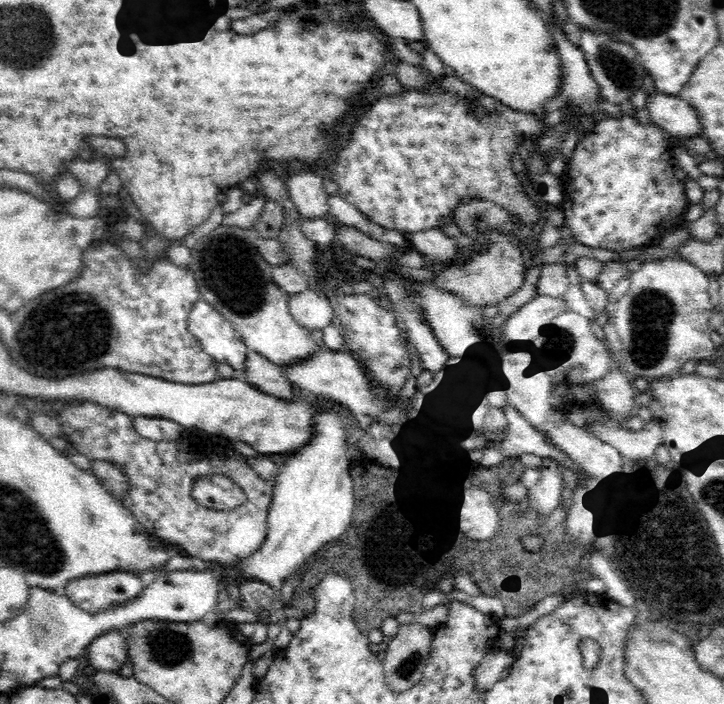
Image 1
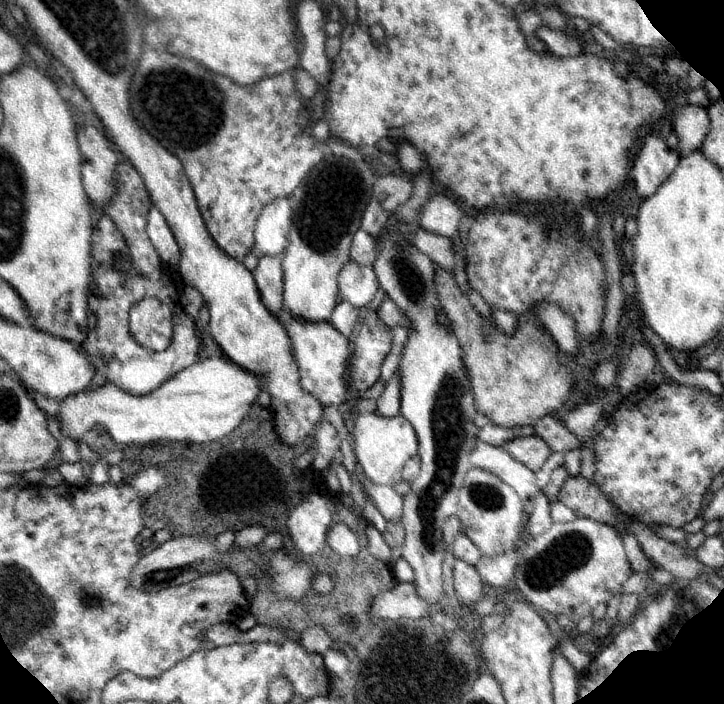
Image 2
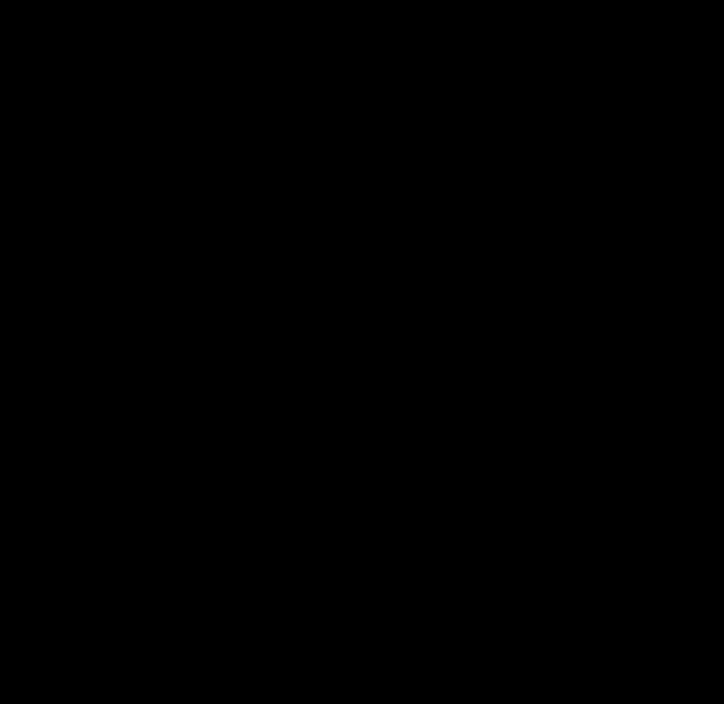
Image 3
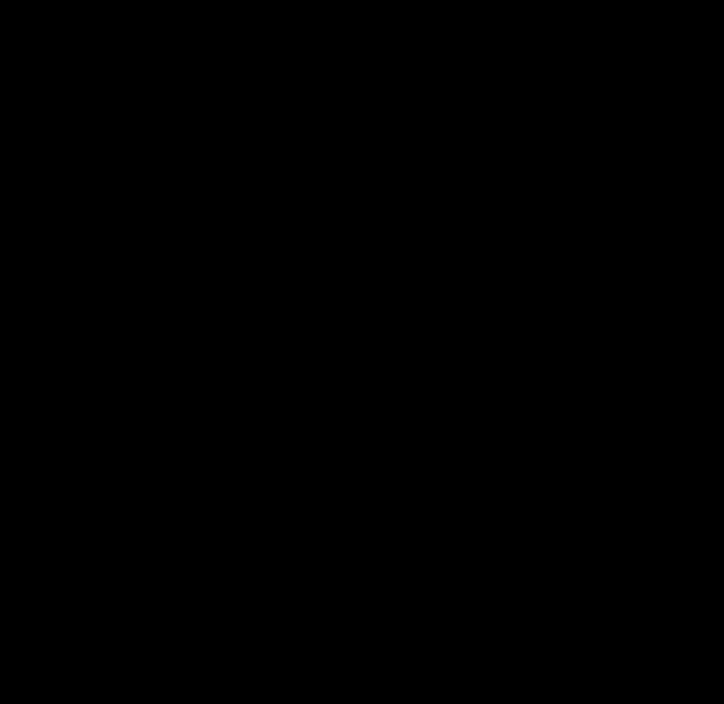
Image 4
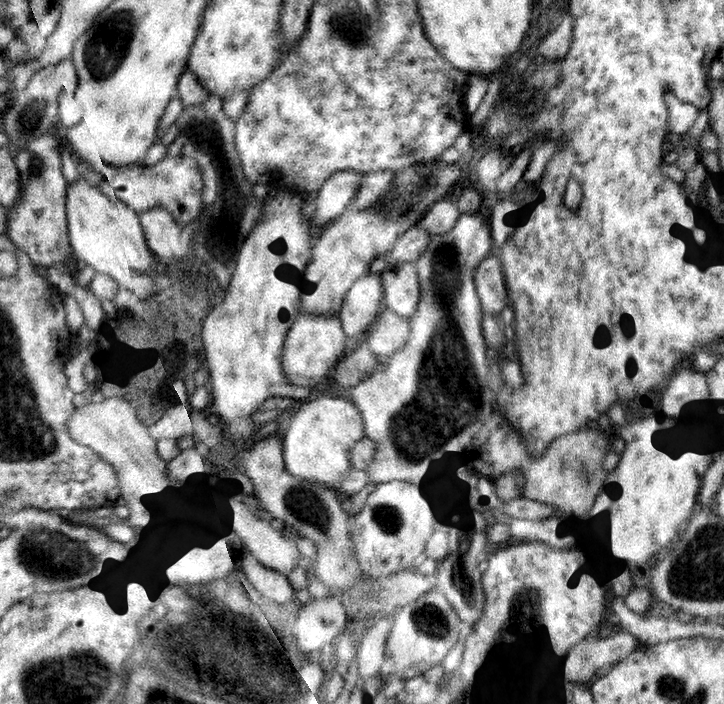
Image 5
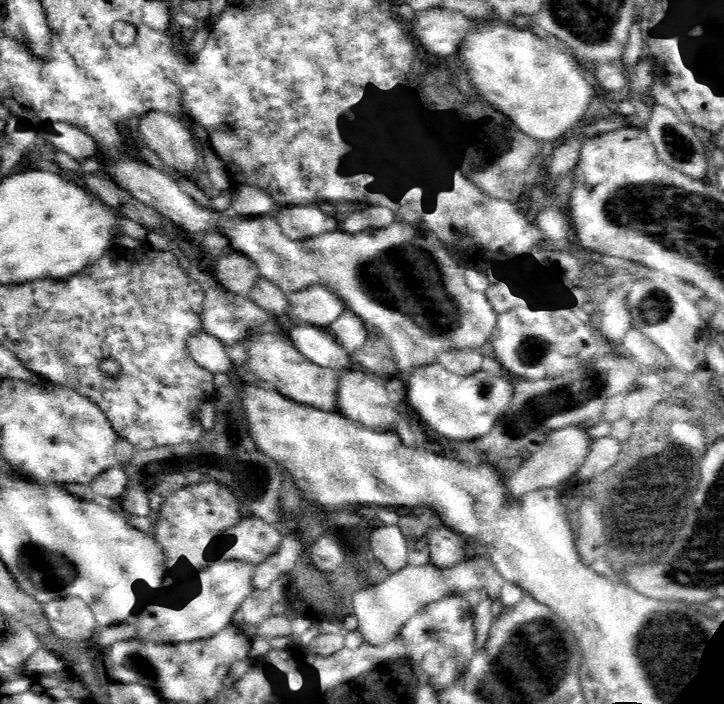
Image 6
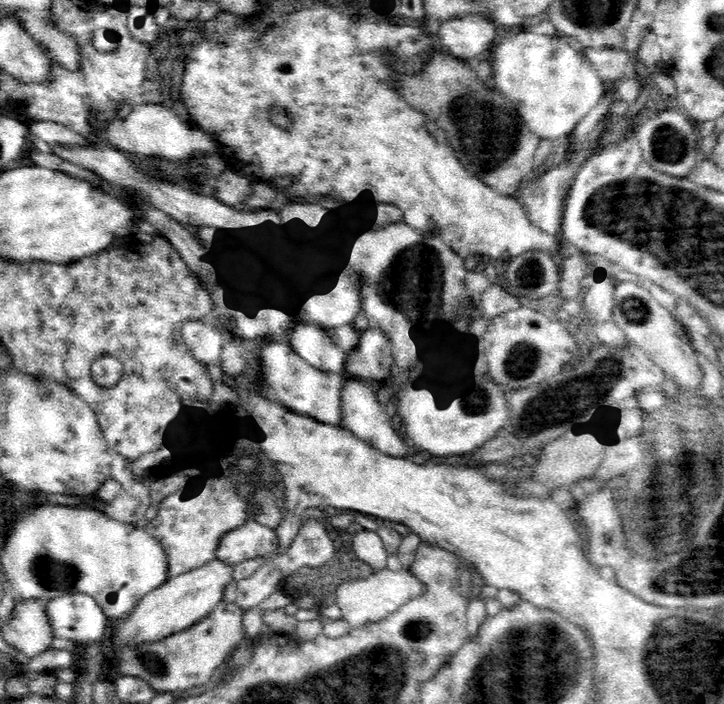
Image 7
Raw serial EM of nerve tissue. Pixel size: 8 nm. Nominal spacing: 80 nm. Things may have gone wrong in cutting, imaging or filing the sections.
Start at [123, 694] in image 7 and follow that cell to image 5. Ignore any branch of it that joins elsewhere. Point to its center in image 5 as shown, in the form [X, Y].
[4, 182]

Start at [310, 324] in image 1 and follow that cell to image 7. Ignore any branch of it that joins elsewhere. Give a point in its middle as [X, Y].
[335, 301]

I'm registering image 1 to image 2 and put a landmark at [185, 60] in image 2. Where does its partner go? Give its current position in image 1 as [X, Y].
[29, 301]

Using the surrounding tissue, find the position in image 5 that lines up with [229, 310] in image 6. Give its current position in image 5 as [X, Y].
[392, 201]

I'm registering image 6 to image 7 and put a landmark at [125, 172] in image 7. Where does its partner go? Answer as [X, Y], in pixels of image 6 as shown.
[125, 178]

